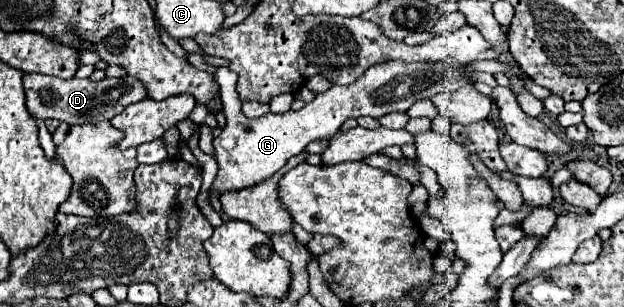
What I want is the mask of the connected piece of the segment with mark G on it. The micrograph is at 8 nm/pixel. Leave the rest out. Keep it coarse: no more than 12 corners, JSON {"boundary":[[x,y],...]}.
{"boundary":[[386,61],[300,111],[248,119],[216,67],[226,127],[210,195],[270,179],[346,119],[466,85],[462,65]]}

